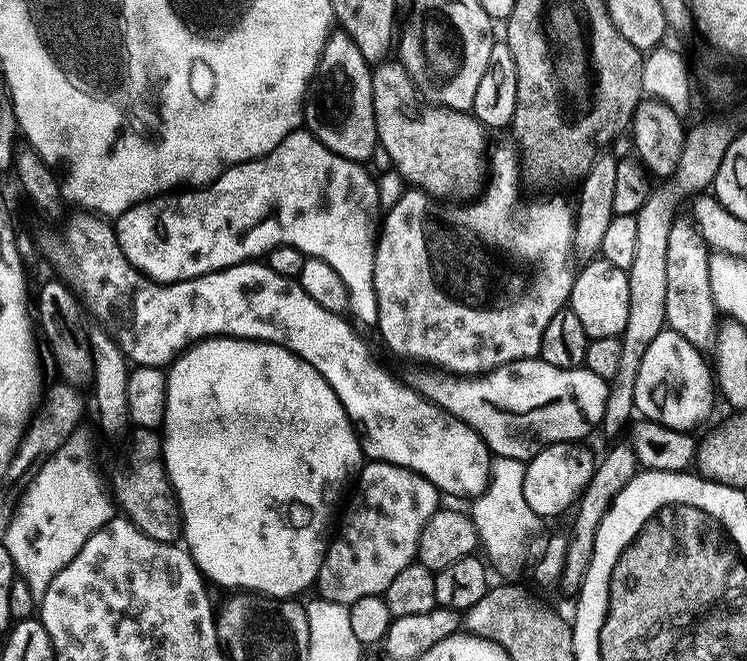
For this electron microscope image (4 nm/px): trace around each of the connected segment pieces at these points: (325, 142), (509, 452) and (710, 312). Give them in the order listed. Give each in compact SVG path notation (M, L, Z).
M343 30L328 33L316 75L304 97L302 124L318 138L318 142L322 142L322 146L342 158L368 162L375 154L378 141L372 101L372 68L370 61L362 58L362 50L354 46L354 38Z
M539 358L531 360L511 360L501 368L481 375L479 378L461 378L456 374L448 376L424 376L418 383L421 396L428 397L432 403L443 408L452 416L466 422L483 438L485 446L493 457L505 456L515 460L529 461L542 451L546 444L580 442L592 431L601 427L606 410L609 381L590 374L586 367L559 368L550 366Z
M673 219L666 246L666 324L701 350L716 343L718 309L710 286L710 249L691 219Z

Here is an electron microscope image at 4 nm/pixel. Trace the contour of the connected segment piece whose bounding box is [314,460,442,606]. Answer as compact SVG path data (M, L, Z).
M385 460L365 463L355 484L356 493L340 524L340 537L327 545L314 585L315 591L320 591L319 599L345 606L358 598L384 595L399 572L416 560L424 527L442 504L440 489L425 476Z

